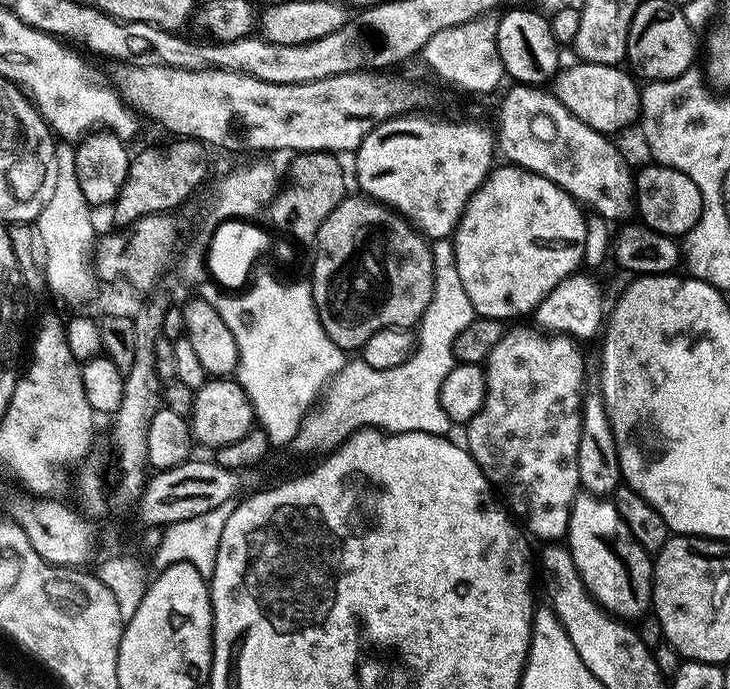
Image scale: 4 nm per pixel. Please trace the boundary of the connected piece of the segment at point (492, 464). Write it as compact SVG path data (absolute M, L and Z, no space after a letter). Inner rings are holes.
M509 327L505 331L502 342L498 342L498 346L494 346L494 350L490 350L486 361L486 371L484 377L488 383L488 393L482 402L482 410L478 410L478 414L474 414L474 418L468 421L466 425L465 445L468 452L478 462L479 468L487 477L490 484L503 496L507 507L511 513L518 517L522 522L526 522L527 528L538 538L546 542L552 542L567 535L569 511L572 509L572 500L580 490L580 479L578 478L578 441L580 434L580 402L584 394L584 378L586 375L586 359L580 353L581 345L577 341L568 336L559 334L543 334L541 331L529 328L512 328Z

